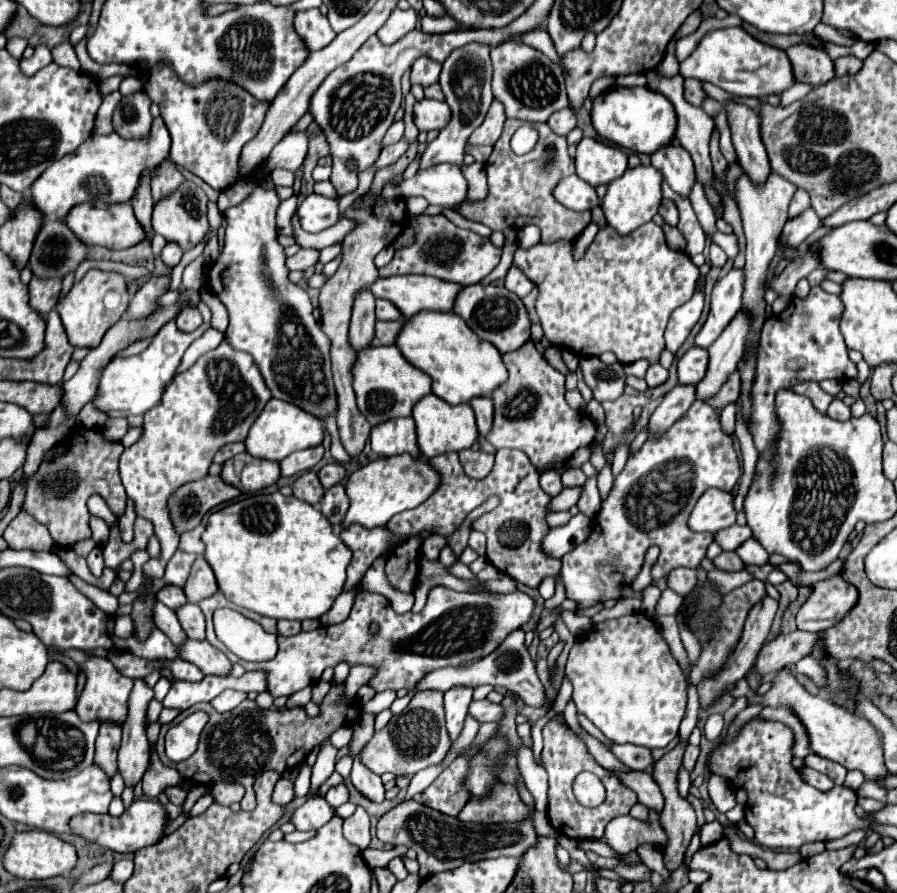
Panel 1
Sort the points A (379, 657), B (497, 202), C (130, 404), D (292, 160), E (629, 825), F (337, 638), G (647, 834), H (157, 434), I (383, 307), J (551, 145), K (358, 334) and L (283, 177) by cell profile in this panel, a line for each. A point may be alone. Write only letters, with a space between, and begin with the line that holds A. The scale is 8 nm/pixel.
A F
B J
C
D
E G
H
I
K
L

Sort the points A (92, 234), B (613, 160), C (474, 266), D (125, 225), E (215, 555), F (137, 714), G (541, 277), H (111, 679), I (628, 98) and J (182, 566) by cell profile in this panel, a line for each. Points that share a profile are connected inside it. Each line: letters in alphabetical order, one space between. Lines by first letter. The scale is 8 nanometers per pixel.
A D
B
C
E
F
G
H
I
J

